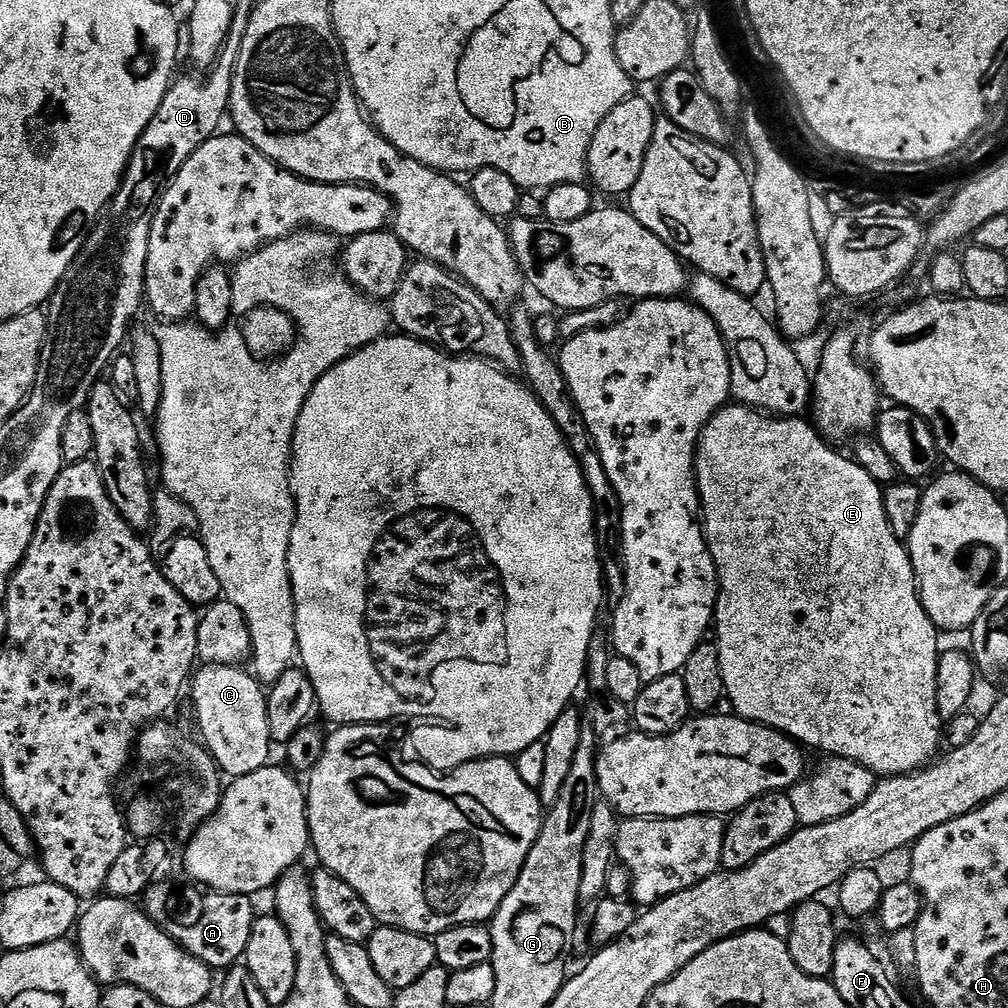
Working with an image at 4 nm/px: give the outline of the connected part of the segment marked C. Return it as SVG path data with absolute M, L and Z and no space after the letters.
M209 664L191 677L190 692L191 688L196 724L200 727L199 739L216 760L221 773L235 778L254 774L254 770L265 767L274 743L267 721L268 697L255 675L240 666L231 668Z

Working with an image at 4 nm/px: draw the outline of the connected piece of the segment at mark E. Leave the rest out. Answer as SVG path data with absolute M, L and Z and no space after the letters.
M739 402L729 403L713 414L710 422L702 430L700 442L696 445L696 488L700 492L700 510L702 513L702 527L704 538L708 542L708 549L714 558L716 567L716 583L718 591L716 593L716 611L714 613L714 643L720 655L720 665L722 666L722 682L724 683L724 696L732 703L731 711L744 720L752 720L756 724L764 724L768 728L773 728L786 736L791 736L797 744L805 749L821 748L828 752L829 757L858 762L858 766L866 766L878 778L885 776L905 776L908 772L914 772L918 768L925 767L937 759L938 753L942 748L942 721L938 710L938 698L936 697L936 679L938 678L938 662L942 655L940 648L941 633L936 624L928 617L926 610L920 601L920 589L916 586L916 575L912 560L908 556L908 549L905 541L894 534L890 526L890 518L886 518L886 506L884 505L884 488L862 466L857 464L851 455L843 456L840 452L835 452L833 445L820 435L819 431L807 419L804 418L781 418L771 414L765 414L757 409L749 408Z

